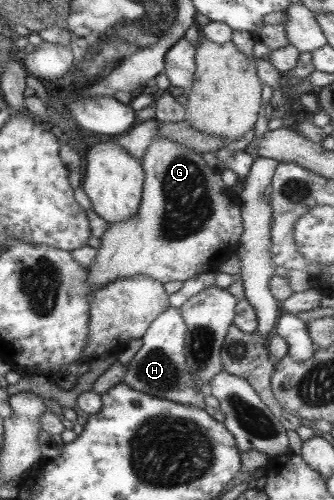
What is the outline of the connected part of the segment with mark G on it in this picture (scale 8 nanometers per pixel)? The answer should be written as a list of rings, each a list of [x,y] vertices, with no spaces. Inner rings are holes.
[[[157,137],[149,143],[147,151],[141,159],[143,171],[143,188],[141,200],[135,215],[117,223],[111,223],[100,236],[95,261],[87,267],[90,287],[88,303],[94,290],[110,284],[112,281],[130,278],[131,276],[147,276],[157,280],[161,285],[167,282],[184,282],[201,273],[212,273],[219,264],[236,256],[243,232],[239,202],[234,193],[223,185],[220,172],[203,161],[201,154],[173,143],[169,139]]]

